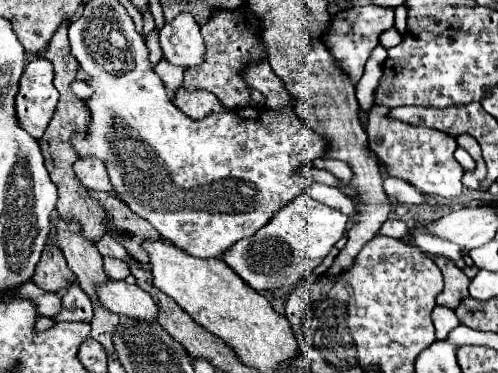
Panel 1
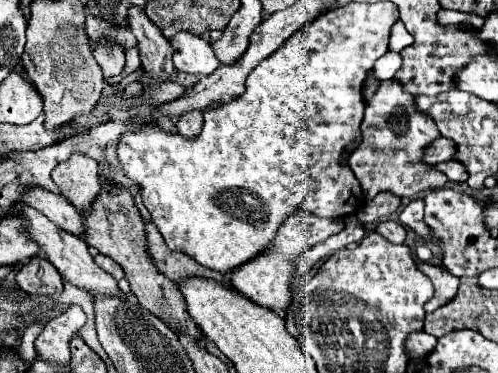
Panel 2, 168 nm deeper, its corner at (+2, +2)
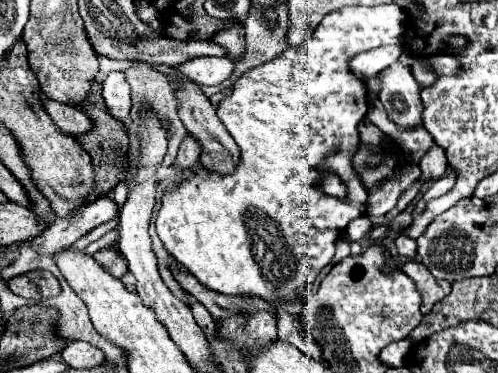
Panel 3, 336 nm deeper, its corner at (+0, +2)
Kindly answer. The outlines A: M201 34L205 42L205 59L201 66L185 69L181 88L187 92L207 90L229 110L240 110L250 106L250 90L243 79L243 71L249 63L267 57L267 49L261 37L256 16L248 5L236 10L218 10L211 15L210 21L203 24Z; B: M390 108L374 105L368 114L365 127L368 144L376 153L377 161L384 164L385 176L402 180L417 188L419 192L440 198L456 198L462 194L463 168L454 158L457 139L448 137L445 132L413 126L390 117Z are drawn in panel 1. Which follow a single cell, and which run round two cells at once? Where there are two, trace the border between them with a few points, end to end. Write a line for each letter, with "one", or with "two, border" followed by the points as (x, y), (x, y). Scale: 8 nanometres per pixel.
A: one
B: one

